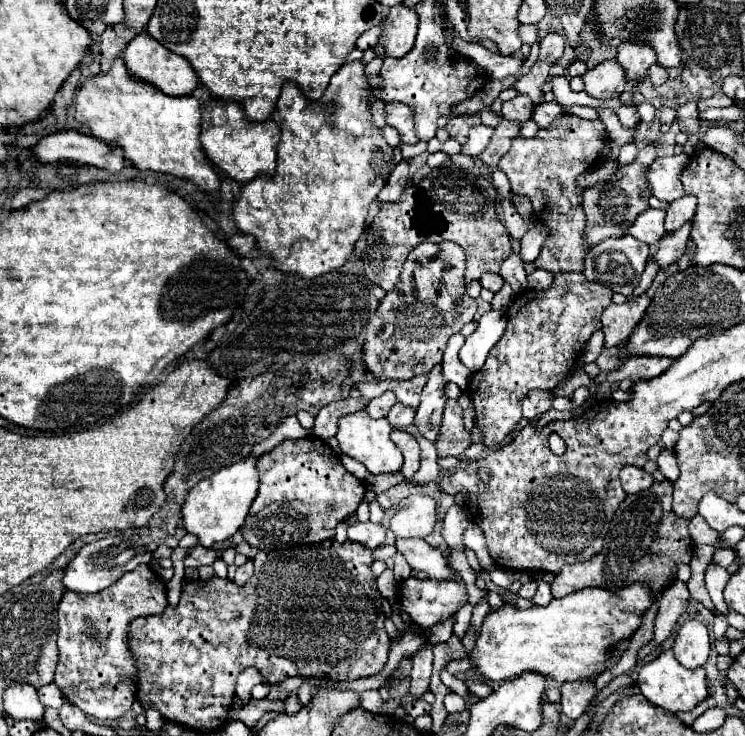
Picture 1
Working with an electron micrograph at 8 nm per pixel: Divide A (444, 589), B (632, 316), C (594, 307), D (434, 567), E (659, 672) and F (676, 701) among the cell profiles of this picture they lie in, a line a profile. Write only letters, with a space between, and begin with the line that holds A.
A
B
C
D
E F

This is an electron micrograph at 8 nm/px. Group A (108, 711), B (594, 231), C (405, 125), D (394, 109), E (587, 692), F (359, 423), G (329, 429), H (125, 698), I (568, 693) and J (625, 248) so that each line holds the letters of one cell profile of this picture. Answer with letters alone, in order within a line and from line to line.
A H
B
C D
E I
F
G
J

